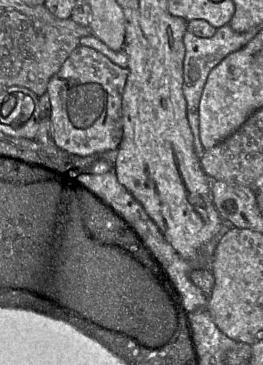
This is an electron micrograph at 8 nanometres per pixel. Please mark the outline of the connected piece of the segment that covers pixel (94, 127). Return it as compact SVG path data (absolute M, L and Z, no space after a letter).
M79 44L48 83L54 144L82 157L117 149L123 135L122 94L128 74L127 67L120 67L101 52Z

